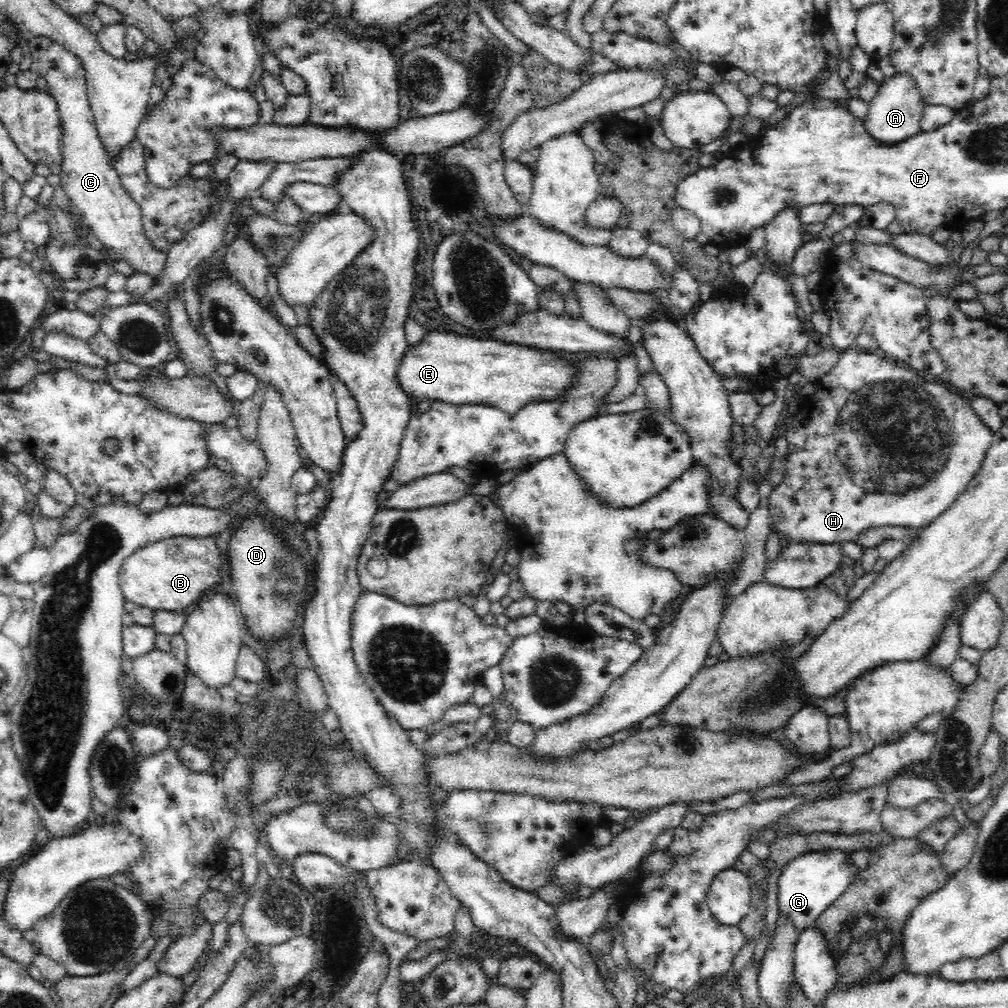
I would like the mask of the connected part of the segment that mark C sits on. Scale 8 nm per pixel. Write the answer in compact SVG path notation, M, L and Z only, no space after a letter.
M35 37L27 43L30 48L30 58L32 58L30 69L40 78L46 80L47 89L45 92L57 104L59 134L61 134L59 136L59 151L62 157L61 187L77 210L84 213L86 224L92 229L101 244L104 244L104 247L110 247L122 253L122 258L132 266L135 272L150 273L157 281L166 260L166 251L154 250L151 244L147 243L141 227L141 208L131 200L122 188L117 171L112 164L113 158L110 157L104 141L100 139L100 131L96 127L96 119L94 119L94 113L87 97L87 80L80 59L68 52L62 44L46 37Z

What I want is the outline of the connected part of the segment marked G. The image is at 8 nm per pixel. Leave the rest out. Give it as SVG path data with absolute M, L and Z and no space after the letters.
M817 851L795 857L783 866L778 876L778 917L790 923L794 929L806 930L810 924L832 905L848 884L859 873L849 860L848 854L840 851Z

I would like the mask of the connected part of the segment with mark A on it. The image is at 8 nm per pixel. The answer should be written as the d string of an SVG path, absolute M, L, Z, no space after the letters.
M895 73L886 77L879 85L874 100L869 102L869 107L863 119L866 132L881 146L898 146L923 130L920 128L925 102L919 93L915 82L907 74Z

